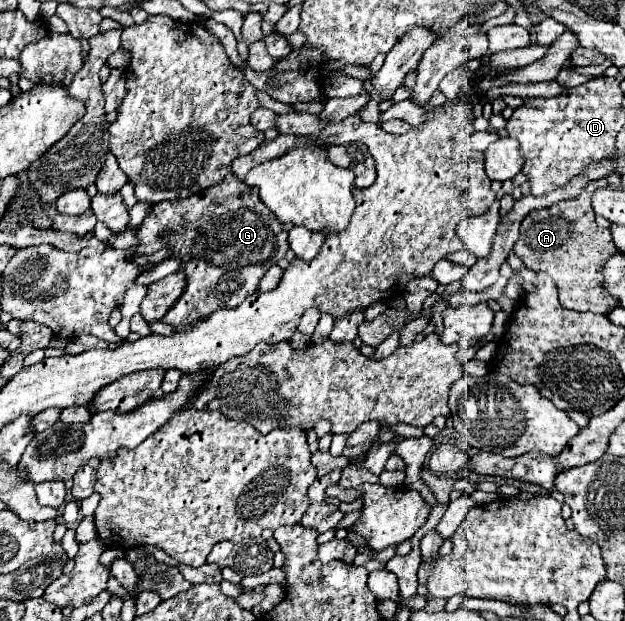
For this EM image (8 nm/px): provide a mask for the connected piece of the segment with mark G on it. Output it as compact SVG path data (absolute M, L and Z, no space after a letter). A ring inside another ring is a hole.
M226 175L220 185L204 189L188 199L154 205L138 231L138 239L140 245L132 249L136 255L152 255L160 247L170 245L174 257L184 261L182 271L188 275L188 287L176 307L162 319L178 331L186 331L192 323L206 319L216 309L238 307L248 295L258 291L262 275L290 249L288 231L260 201L256 187L248 187L234 175ZM160 229L170 229L172 233L168 237L158 237Z

